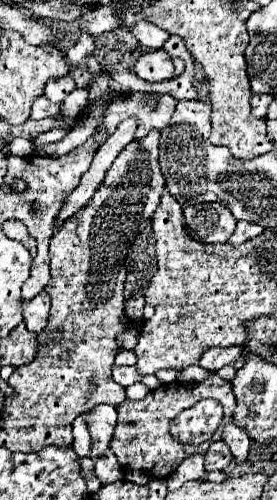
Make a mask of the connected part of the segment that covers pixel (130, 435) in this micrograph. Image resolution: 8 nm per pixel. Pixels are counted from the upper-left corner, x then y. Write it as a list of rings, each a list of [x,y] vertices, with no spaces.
[[[210,374],[210,378],[206,378],[206,382],[196,382],[194,386],[184,384],[184,382],[172,382],[172,384],[162,384],[156,390],[150,390],[146,398],[142,400],[130,400],[126,398],[116,410],[118,410],[118,426],[116,432],[110,440],[110,448],[118,458],[118,464],[122,466],[122,470],[140,470],[146,472],[152,478],[168,478],[184,458],[192,456],[192,454],[206,454],[208,444],[200,444],[200,446],[184,446],[180,442],[176,442],[168,428],[170,428],[170,420],[180,414],[182,410],[194,406],[198,400],[202,398],[214,398],[223,406],[224,417],[222,423],[212,435],[210,443],[221,439],[223,427],[232,423],[232,410],[236,406],[236,398],[232,394],[232,384],[222,380],[218,374]]]

